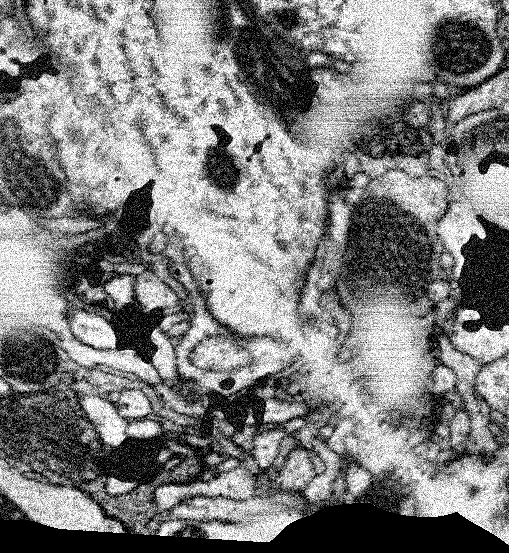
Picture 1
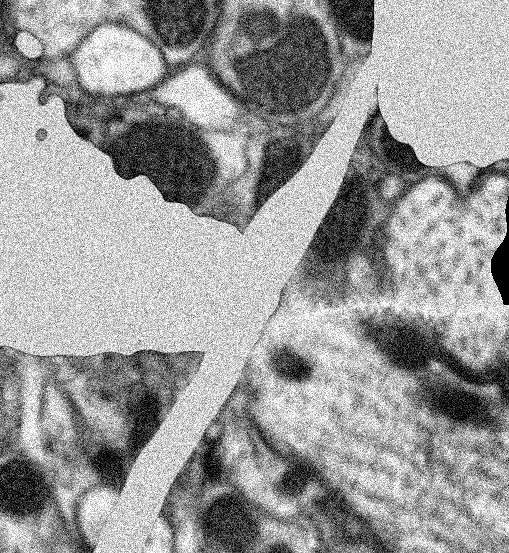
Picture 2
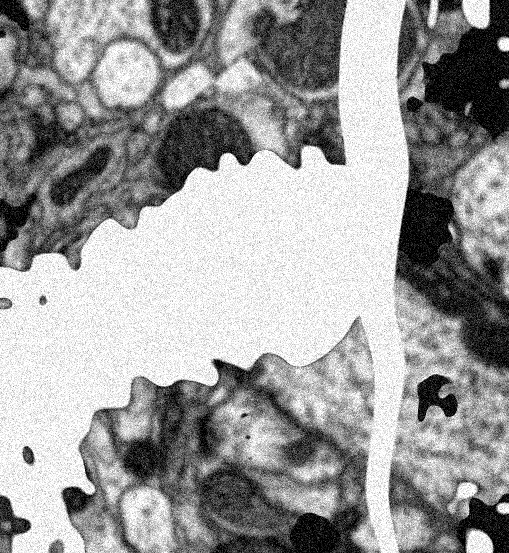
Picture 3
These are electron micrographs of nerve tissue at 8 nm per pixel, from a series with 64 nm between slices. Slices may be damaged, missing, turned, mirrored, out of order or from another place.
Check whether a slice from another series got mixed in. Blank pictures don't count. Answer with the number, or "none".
none

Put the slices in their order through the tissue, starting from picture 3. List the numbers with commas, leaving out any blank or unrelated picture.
3, 1, 2

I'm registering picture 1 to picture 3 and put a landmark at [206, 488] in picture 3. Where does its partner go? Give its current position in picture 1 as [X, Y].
[36, 205]

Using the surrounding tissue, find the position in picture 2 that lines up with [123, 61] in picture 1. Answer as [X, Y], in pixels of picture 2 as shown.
[378, 472]

